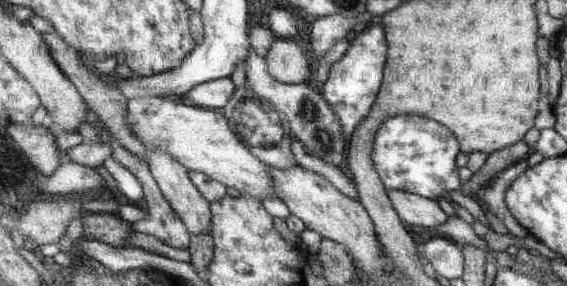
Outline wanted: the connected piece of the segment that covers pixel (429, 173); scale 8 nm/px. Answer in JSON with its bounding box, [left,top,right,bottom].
[372,115,463,200]

